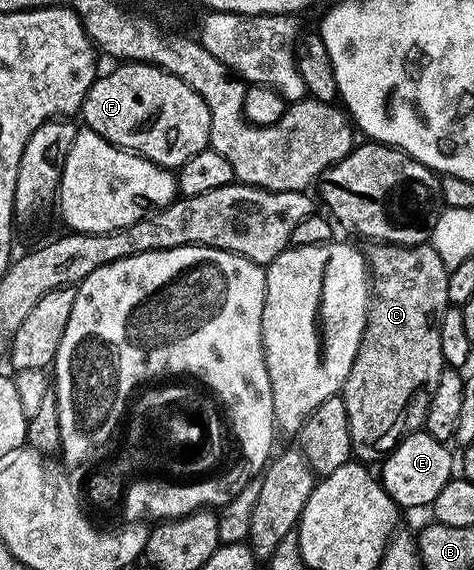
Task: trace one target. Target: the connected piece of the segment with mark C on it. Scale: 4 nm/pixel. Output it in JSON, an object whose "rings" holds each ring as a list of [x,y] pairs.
{"rings":[[[429,242],[420,244],[419,247],[397,247],[391,243],[374,243],[371,251],[365,252],[368,264],[368,275],[372,280],[372,298],[370,300],[370,318],[368,320],[368,330],[364,336],[365,342],[370,343],[370,351],[374,354],[374,359],[365,359],[359,357],[355,359],[352,369],[348,373],[346,383],[340,392],[340,398],[344,401],[346,412],[348,413],[348,425],[350,426],[351,444],[366,447],[369,443],[374,443],[377,439],[382,439],[394,426],[398,423],[398,418],[402,415],[402,410],[410,403],[410,398],[421,389],[422,386],[433,385],[438,382],[444,374],[444,364],[442,362],[442,354],[440,353],[440,317],[444,317],[447,307],[451,306],[448,301],[448,277],[450,272],[444,265],[444,261],[440,261],[440,253],[436,253],[436,249]]]}

